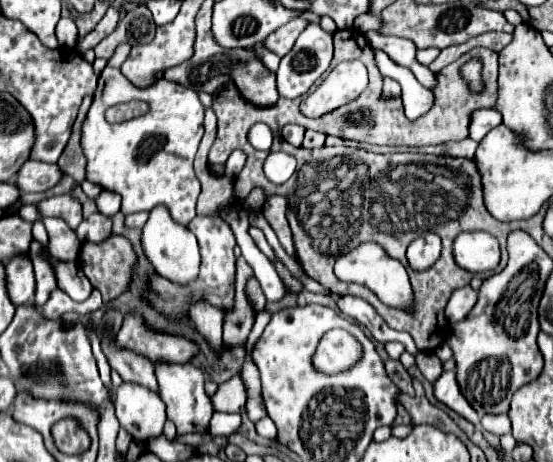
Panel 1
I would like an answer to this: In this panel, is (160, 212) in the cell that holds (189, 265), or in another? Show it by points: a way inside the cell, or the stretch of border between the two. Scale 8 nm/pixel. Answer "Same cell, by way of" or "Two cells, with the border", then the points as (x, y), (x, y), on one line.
Same cell, by way of (179, 237)

